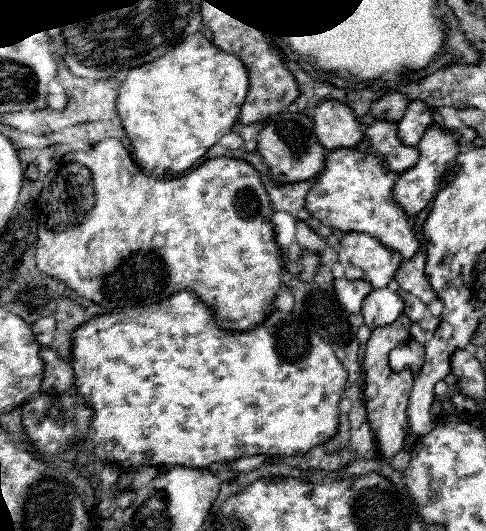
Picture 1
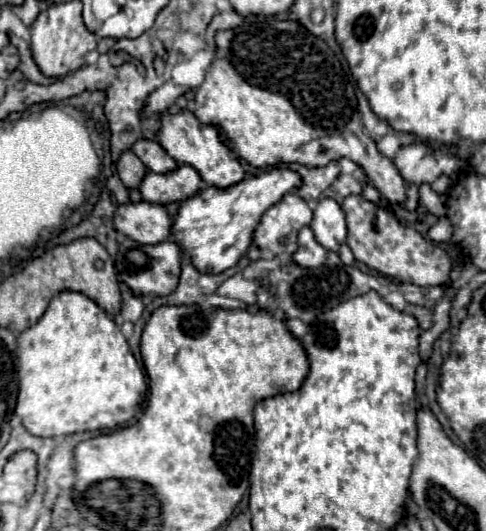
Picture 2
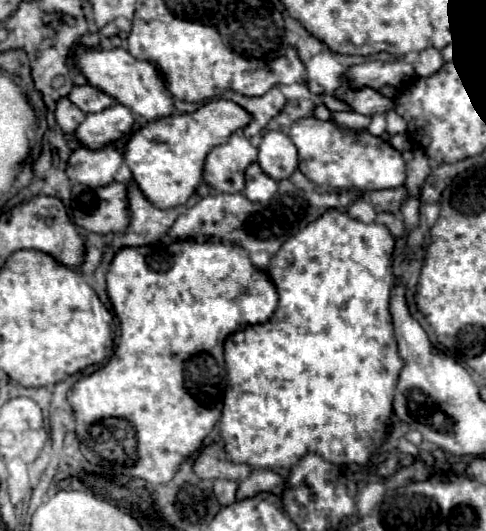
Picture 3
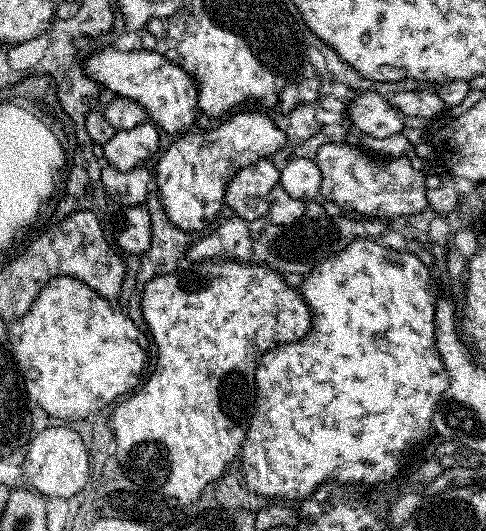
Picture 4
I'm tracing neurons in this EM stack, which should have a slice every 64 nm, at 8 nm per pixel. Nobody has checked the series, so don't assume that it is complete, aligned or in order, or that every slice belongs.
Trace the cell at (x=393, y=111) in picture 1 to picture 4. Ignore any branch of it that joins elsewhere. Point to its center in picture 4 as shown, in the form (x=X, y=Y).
(x=98, y=128)

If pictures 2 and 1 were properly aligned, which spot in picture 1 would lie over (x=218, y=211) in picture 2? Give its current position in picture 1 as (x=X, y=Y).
(x=375, y=193)

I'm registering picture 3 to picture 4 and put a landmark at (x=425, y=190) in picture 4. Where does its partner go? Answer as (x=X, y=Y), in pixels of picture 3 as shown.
(x=398, y=161)

